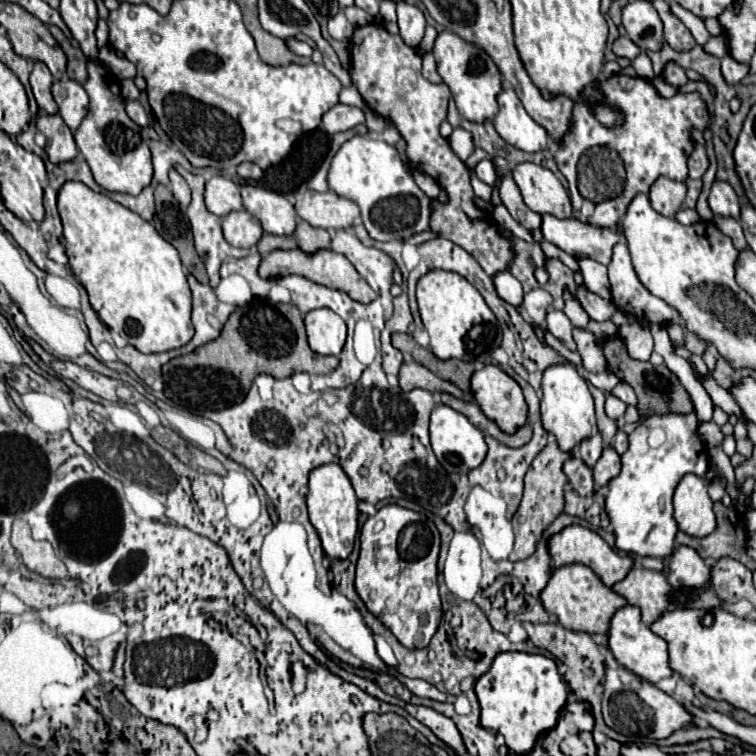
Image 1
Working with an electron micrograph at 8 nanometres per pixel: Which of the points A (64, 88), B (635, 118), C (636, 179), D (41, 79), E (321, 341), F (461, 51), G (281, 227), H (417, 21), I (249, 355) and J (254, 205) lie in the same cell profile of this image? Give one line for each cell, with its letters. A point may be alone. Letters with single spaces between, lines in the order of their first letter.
A
B C
D
E
F
G J
H
I

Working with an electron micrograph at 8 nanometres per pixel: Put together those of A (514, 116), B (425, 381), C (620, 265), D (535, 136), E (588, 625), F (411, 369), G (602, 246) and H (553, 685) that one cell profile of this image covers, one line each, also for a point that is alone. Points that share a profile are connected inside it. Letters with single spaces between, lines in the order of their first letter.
A D
B F
C
E
G
H

